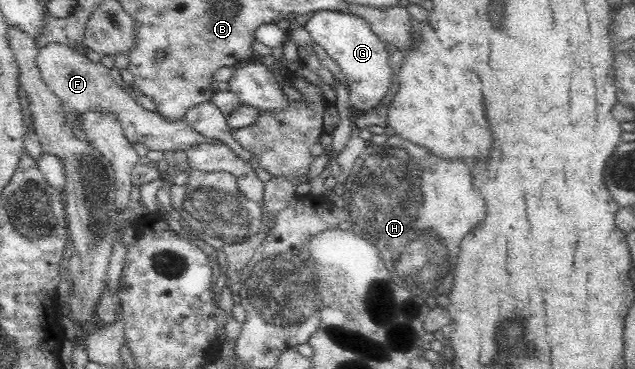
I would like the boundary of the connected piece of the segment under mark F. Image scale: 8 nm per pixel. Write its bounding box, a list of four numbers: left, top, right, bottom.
[38,43,226,152]

